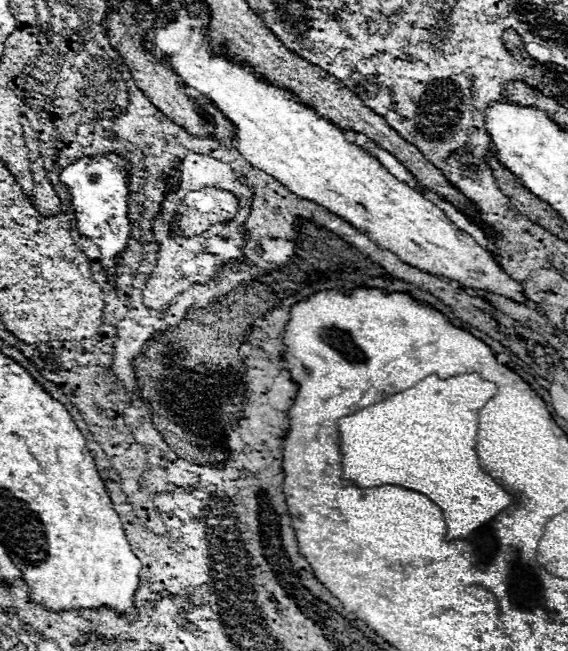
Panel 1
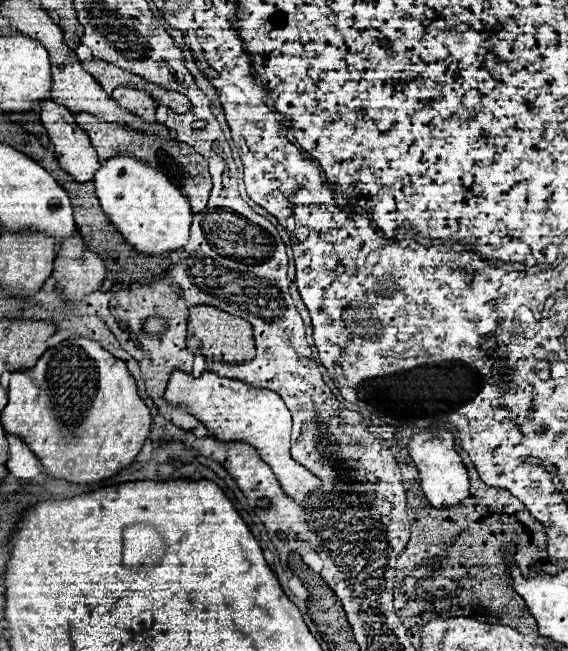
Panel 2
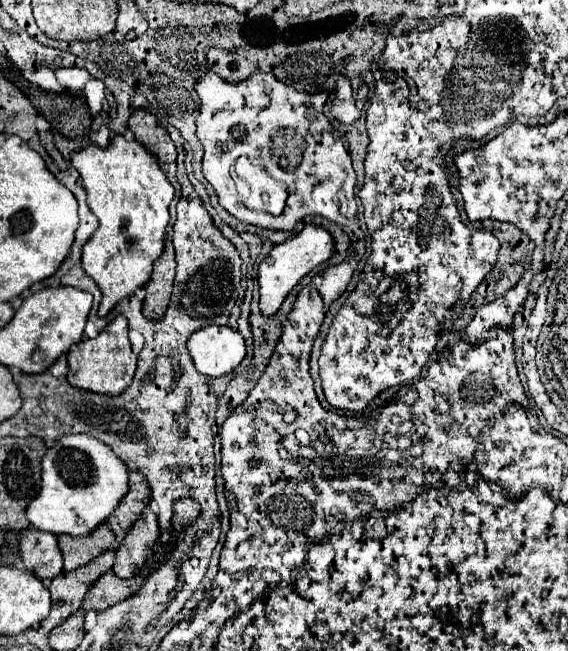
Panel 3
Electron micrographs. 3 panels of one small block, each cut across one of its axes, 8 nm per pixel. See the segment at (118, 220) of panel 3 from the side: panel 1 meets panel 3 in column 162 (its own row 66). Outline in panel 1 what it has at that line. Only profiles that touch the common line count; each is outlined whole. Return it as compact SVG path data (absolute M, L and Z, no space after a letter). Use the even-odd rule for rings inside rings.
M178 10L176 20L170 24L158 18L156 28L148 32L146 44L156 58L170 56L176 74L184 78L190 88L206 94L208 100L234 122L238 128L234 146L246 160L274 176L290 192L348 220L348 224L364 232L376 246L394 252L406 264L454 280L462 288L486 290L514 302L526 302L522 286L512 280L468 232L450 222L446 214L418 190L394 178L366 150L350 144L340 128L318 118L314 110L300 104L288 90L256 80L250 66L228 62L224 56L212 56L204 34L206 22L206 14L194 18Z

